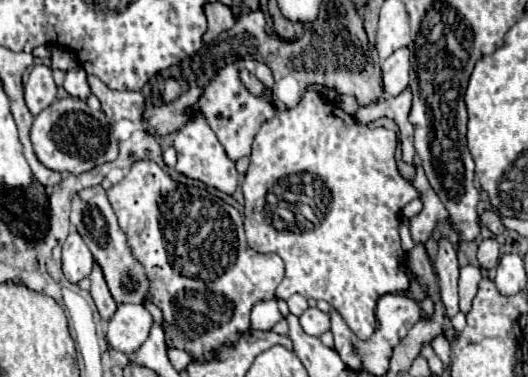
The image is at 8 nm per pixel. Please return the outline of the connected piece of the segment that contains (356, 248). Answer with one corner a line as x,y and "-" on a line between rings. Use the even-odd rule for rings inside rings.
307,91
297,107
279,111
265,121
255,135
251,147
251,163
243,179
243,195
245,195
245,235
251,249
257,253
277,253
285,261
285,279
277,287
277,299
287,299
293,293
303,295
305,299
323,299
327,301
347,323
347,327
359,337
369,339
377,327
375,321
375,307
381,295
385,293
405,293
409,289
409,269
407,257
401,249
399,239
399,213
401,209
419,197
419,191
405,181
395,163
395,147
397,137
393,131
383,127
367,127
357,123
351,115
347,115
335,103
325,101
315,91
-
287,173
315,173
315,177
323,177
325,185
335,189
335,213
327,217
327,221
317,223
293,223
289,229
277,231
291,231
291,233
275,233
275,229
267,229
267,221
263,221
263,193
279,177
287,177

